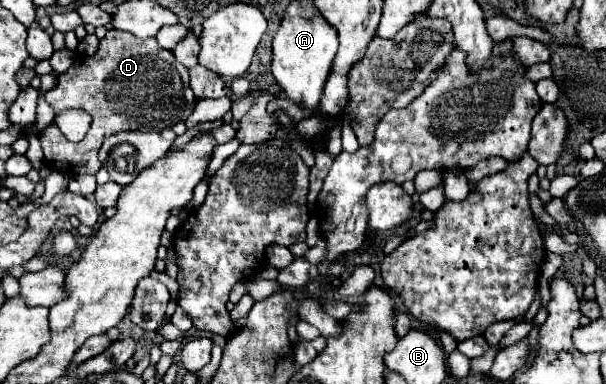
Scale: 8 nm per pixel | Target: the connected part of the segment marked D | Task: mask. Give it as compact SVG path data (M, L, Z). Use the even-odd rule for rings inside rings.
M112 29L106 39L100 41L100 47L94 55L78 53L74 57L74 63L70 65L70 69L58 75L56 87L46 93L46 101L50 103L50 107L56 113L66 111L66 109L82 109L82 111L94 115L92 127L90 127L88 135L84 137L84 141L80 141L80 143L68 141L64 137L64 133L60 133L60 129L56 129L54 125L50 125L44 131L44 135L40 137L46 163L54 171L62 171L72 177L76 177L80 173L96 175L100 171L102 165L98 161L98 149L100 149L106 135L112 135L118 131L138 131L138 129L140 131L160 131L160 129L166 129L178 121L186 121L196 105L196 97L188 85L188 69L176 61L172 51L160 47L156 43L156 39L136 39L134 35L124 33L124 31L116 31L116 29Z

